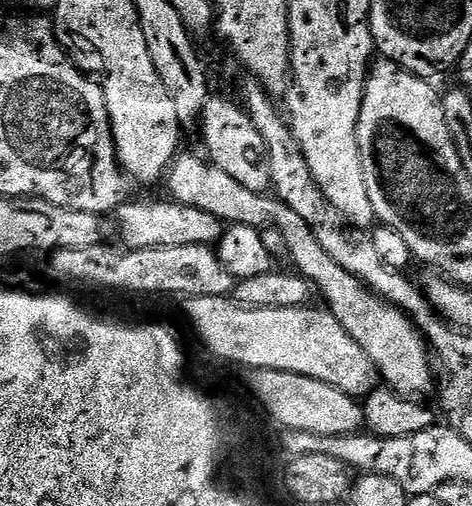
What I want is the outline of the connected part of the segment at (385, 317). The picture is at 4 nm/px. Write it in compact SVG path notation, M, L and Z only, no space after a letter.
M185 152L176 155L165 177L165 185L171 191L170 199L174 203L205 210L205 214L213 214L213 218L222 220L227 226L244 224L260 230L281 230L288 243L290 261L295 262L298 275L304 276L311 283L312 289L327 299L326 311L332 312L337 322L345 326L349 338L353 338L353 342L357 342L357 346L369 354L382 383L400 392L402 396L412 398L423 398L430 388L432 391L433 360L429 355L429 345L407 313L388 304L363 281L349 274L345 266L337 266L337 262L325 254L325 246L317 242L317 234L309 230L309 222L305 222L301 214L289 210L285 202L274 195L249 190L246 186L241 186L241 182L229 178L225 170L217 170L217 166L202 155L199 157Z

